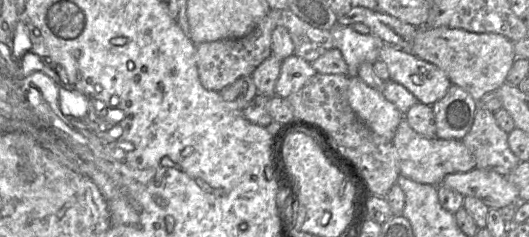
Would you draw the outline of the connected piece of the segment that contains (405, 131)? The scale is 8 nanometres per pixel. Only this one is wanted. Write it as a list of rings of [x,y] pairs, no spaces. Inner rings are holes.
[[[404,116],[392,144],[399,156],[400,175],[418,183],[439,186],[448,174],[468,172],[476,168],[475,158],[461,140],[422,136],[410,127]]]

